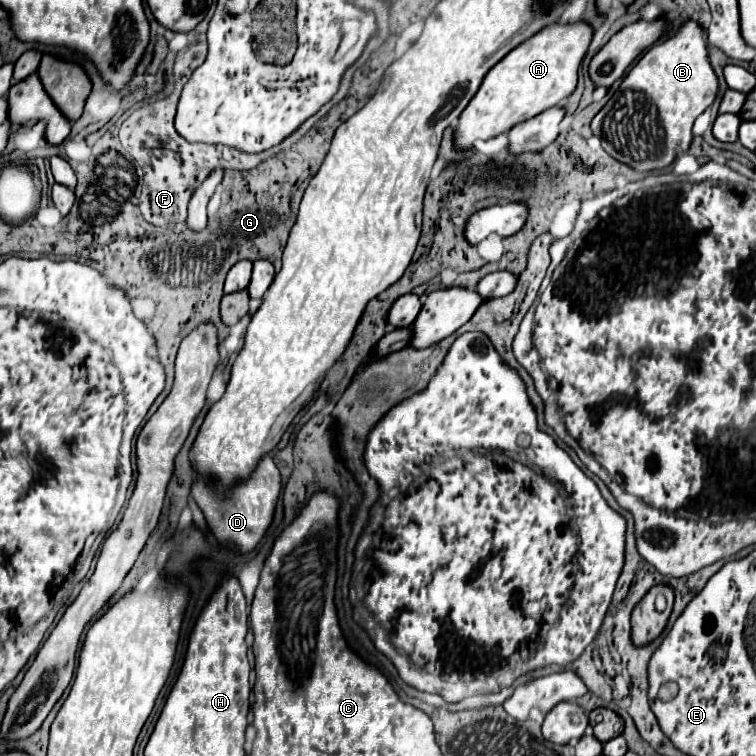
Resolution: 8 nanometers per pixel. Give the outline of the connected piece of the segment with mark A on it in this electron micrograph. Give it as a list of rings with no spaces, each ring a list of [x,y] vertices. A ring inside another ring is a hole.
[[[585,21],[553,23],[551,27],[539,31],[539,35],[533,35],[531,39],[527,39],[527,43],[521,43],[519,47],[515,47],[515,51],[511,51],[511,55],[507,55],[507,59],[501,59],[489,71],[489,75],[487,75],[487,79],[483,79],[477,95],[467,105],[467,111],[461,113],[459,127],[455,133],[455,147],[457,149],[471,149],[477,139],[485,139],[485,141],[493,139],[493,137],[509,131],[517,123],[527,121],[527,119],[539,115],[541,111],[547,111],[549,107],[559,105],[577,87],[579,65],[581,65],[581,61],[589,49],[591,39],[593,39],[593,27]]]

